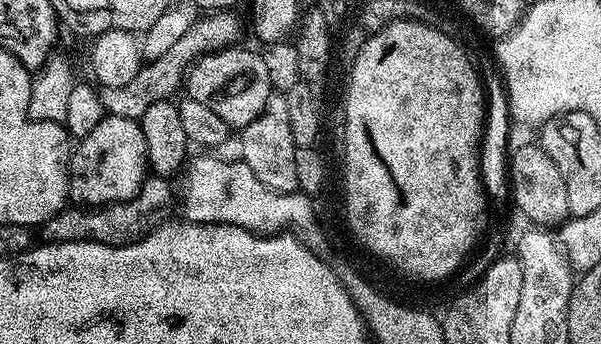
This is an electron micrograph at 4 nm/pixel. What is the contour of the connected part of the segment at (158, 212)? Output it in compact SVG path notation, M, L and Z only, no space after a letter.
M150 175L143 182L139 194L127 202L103 204L100 206L66 206L56 212L50 220L45 221L40 229L42 241L50 244L75 242L76 240L96 240L98 244L109 244L112 248L122 248L125 244L133 244L144 236L149 236L161 224L166 223L174 215L175 188L163 176Z

